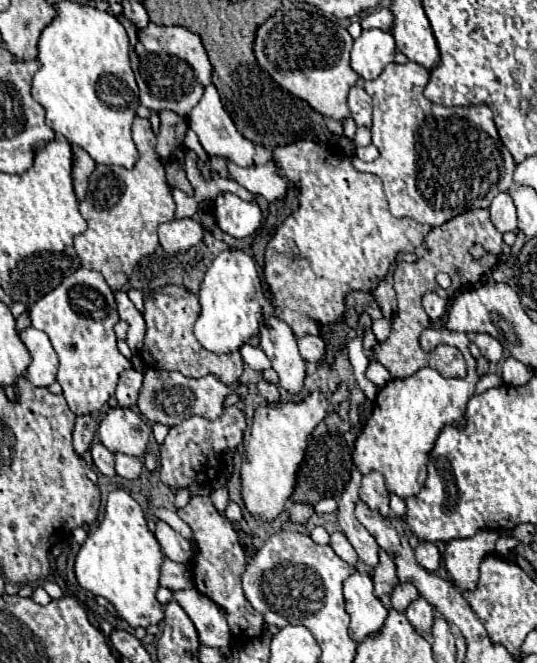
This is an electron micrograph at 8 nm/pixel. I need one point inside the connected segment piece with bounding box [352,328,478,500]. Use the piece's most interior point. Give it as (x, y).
(408, 415)

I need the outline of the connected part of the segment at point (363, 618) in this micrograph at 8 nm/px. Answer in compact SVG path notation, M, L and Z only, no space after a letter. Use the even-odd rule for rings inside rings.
M354 570L344 582L344 598L346 610L350 614L350 638L356 644L382 630L388 610L374 596L374 586L368 574Z

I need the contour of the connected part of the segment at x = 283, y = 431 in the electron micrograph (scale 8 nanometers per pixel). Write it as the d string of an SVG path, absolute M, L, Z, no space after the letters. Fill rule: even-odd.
M320 392L308 394L302 404L264 404L254 412L252 434L244 450L240 468L240 494L246 510L262 522L272 522L278 518L296 488L296 474L300 462L306 454L308 436L324 420L328 400Z

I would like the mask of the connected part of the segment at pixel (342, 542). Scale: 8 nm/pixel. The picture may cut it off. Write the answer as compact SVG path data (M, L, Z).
M334 532L332 534L332 540L330 540L330 546L334 548L334 552L344 560L344 562L348 562L350 566L358 566L358 554L356 554L356 550L352 548L352 544L348 542L348 538L342 534L342 532Z

